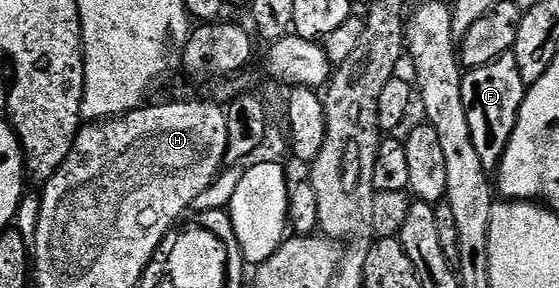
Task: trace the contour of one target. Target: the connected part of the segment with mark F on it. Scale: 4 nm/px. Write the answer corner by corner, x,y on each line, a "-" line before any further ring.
514,54
497,57
497,61
489,61
489,65
472,67
463,76
461,97
465,101
465,117
469,117
469,133
473,133
477,157
481,157
481,165
485,165
489,173
498,168
509,137
513,137
524,94
525,84
521,81
521,73
517,73

